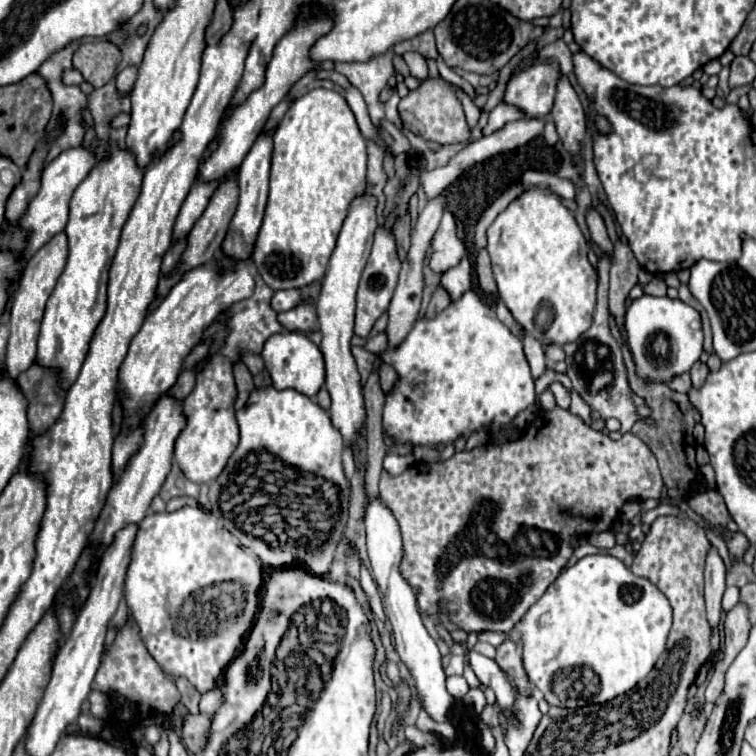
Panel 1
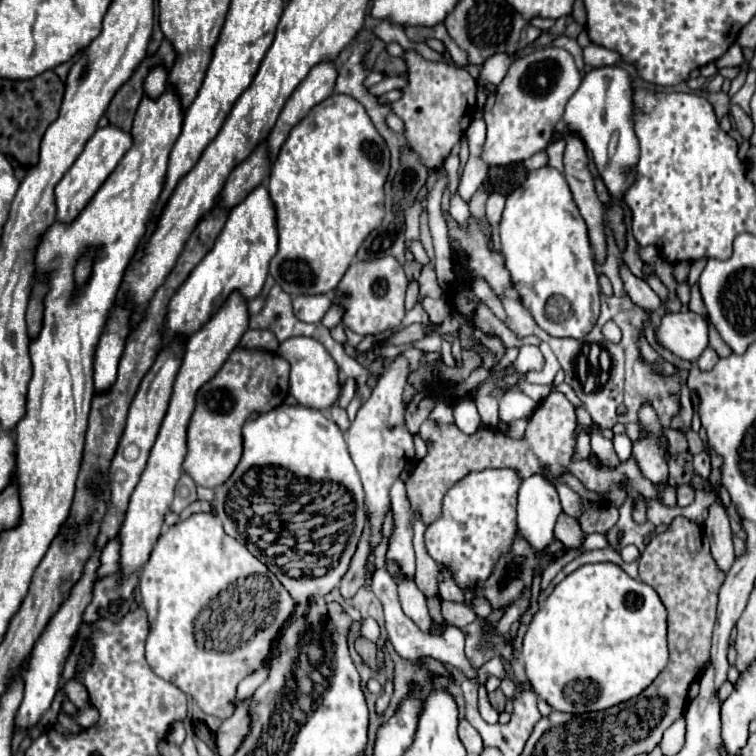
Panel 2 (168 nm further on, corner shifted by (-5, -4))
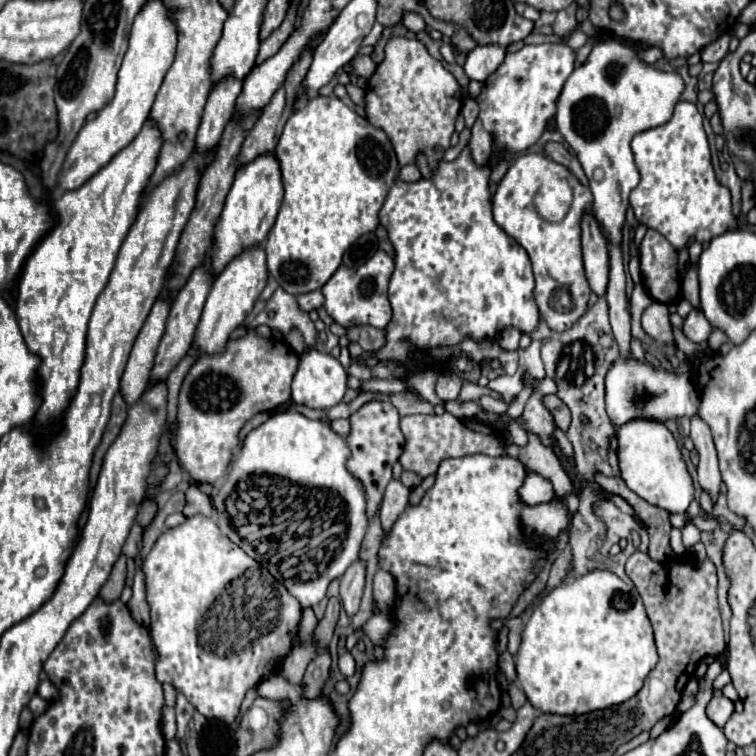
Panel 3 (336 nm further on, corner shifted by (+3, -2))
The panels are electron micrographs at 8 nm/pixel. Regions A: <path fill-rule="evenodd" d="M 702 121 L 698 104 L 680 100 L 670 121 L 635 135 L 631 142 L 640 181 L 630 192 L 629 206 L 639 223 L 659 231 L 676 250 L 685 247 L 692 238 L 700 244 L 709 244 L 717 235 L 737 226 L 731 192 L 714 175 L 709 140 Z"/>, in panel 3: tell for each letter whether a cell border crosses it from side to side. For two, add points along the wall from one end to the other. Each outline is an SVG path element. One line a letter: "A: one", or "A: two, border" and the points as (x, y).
A: one

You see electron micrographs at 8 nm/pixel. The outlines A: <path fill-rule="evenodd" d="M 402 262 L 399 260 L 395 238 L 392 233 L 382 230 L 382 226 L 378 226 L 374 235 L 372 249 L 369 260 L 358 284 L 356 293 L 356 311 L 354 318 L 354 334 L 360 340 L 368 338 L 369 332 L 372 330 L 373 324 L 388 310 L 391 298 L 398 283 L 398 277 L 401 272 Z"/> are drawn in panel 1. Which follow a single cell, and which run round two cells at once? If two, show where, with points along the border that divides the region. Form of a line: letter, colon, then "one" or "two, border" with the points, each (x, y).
A: one

